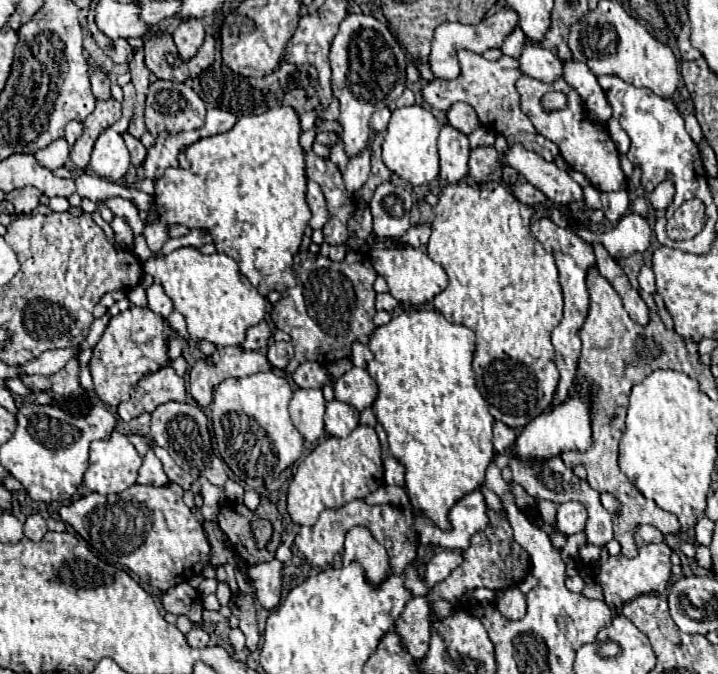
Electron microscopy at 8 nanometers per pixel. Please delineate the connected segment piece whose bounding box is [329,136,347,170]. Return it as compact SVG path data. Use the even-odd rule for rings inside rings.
M341 136L337 138L337 142L331 146L331 154L329 158L341 168L345 170L345 164L347 164L347 154L345 154L345 148L343 148L343 142L341 142Z

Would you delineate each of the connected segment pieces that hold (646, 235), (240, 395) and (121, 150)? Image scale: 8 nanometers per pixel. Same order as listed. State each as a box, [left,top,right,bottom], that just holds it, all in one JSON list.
[[546,209,651,258],[211,370,305,492],[89,128,131,182]]

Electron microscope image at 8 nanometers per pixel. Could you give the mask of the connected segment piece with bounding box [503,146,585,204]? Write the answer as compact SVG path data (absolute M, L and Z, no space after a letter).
M521 146L509 148L503 160L557 204L573 204L585 200L583 188L569 176L567 170L557 168L553 162L541 160L541 156L531 154Z

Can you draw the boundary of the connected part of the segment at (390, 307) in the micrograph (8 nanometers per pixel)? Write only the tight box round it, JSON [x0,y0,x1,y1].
[377,294,397,312]

